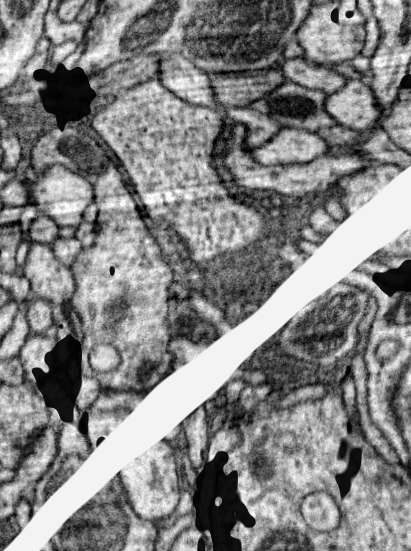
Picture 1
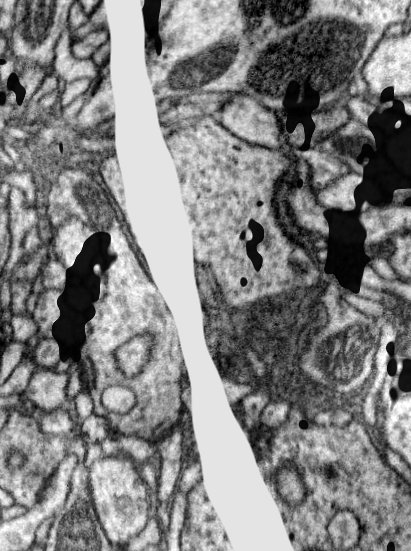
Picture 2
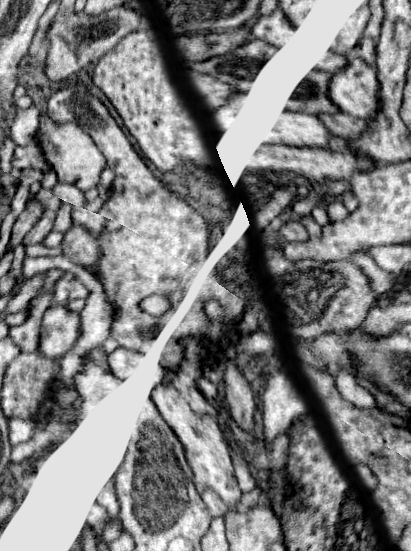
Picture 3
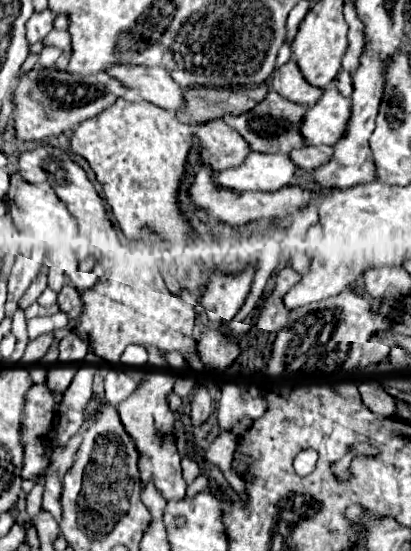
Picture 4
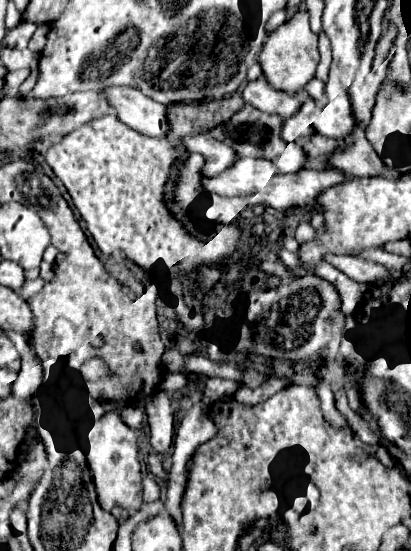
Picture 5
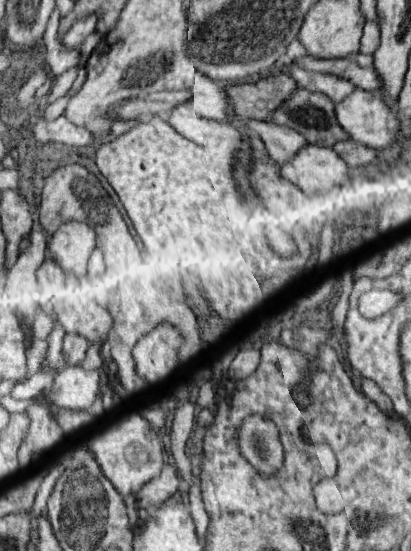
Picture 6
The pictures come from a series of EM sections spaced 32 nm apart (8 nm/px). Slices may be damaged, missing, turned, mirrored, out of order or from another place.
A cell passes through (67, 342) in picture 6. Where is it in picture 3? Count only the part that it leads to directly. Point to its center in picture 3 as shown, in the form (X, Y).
(69, 288)

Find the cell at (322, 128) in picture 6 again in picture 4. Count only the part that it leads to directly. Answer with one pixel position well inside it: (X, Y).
(275, 126)

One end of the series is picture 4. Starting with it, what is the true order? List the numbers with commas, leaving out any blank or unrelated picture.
4, 3, 5, 1, 2, 6

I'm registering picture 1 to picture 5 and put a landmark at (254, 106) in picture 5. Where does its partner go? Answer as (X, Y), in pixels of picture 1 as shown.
(292, 81)

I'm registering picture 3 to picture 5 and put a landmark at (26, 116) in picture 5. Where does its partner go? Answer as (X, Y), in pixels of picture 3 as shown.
(76, 38)

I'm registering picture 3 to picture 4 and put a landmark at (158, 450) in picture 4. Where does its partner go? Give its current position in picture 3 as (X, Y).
(206, 446)

